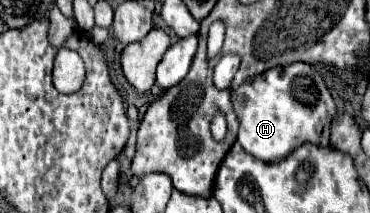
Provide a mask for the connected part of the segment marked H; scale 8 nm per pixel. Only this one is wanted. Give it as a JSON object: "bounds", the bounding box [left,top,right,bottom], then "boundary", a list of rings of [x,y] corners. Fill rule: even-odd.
{"bounds":[231,63,335,161],"boundary":[[[291,63],[273,67],[231,91],[231,103],[239,119],[241,147],[261,161],[281,161],[303,143],[329,145],[329,125],[335,115],[333,97],[321,77],[311,77],[307,63]],[[309,89],[317,89],[317,97],[309,97]]]}

